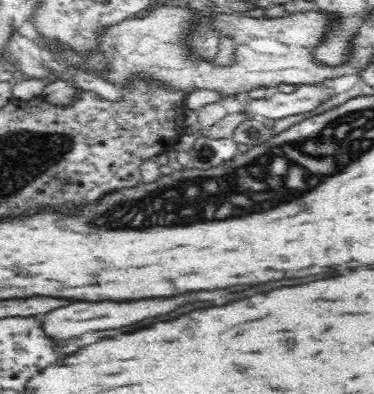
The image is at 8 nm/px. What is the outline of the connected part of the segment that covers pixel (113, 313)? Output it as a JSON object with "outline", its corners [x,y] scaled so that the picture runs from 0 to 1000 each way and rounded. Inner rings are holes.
{"outline":[[[390,756],[390,761],[353,761],[353,766],[187,766],[176,777],[144,782],[123,797],[102,797],[96,812],[107,832],[134,858],[187,858],[214,853],[235,838],[278,838],[278,832],[326,832],[348,822],[369,822],[390,807],[412,807],[422,797],[444,797],[471,777],[503,772],[508,761],[487,756]]]}

